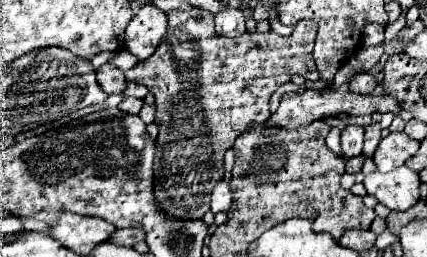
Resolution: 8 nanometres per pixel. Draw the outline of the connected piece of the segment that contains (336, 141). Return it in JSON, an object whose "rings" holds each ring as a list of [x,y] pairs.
{"rings":[[[333,128],[333,130],[329,132],[329,138],[327,138],[327,146],[331,148],[331,152],[333,152],[335,156],[343,158],[343,150],[341,150],[341,132],[339,132],[339,128]]]}

